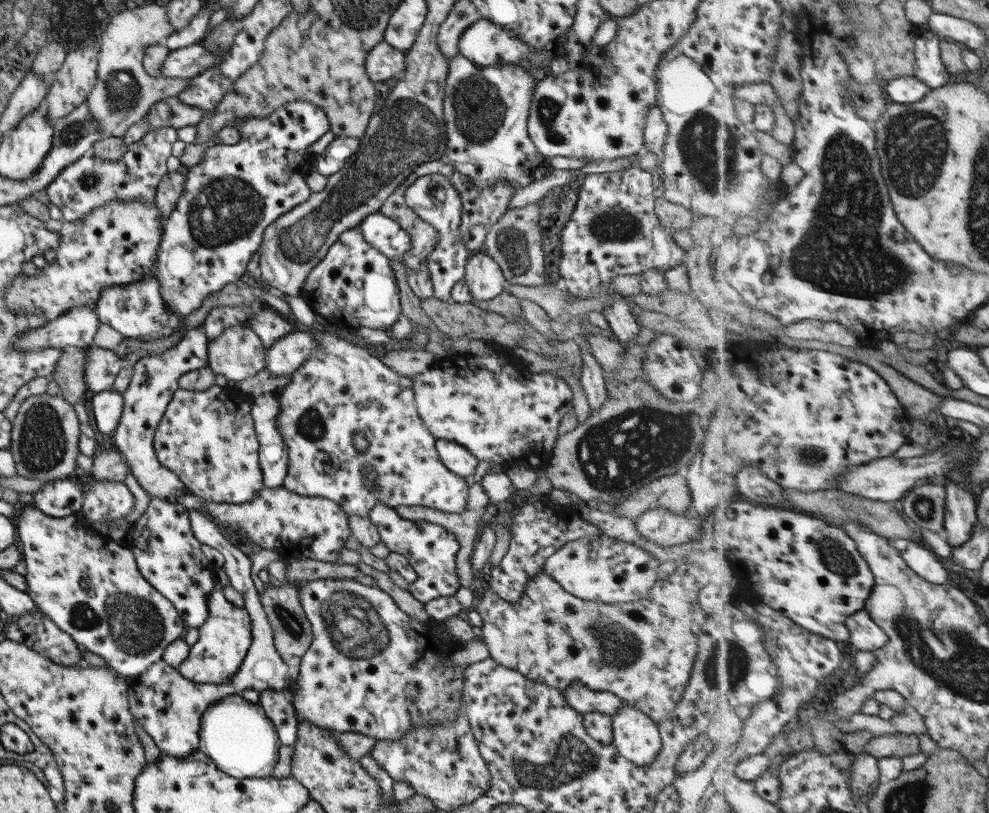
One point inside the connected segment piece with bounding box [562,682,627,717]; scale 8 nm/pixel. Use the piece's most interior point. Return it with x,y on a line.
584,700

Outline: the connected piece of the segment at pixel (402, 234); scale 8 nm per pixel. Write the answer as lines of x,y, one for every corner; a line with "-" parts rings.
380,212
368,214
357,228
366,241
389,259
401,260
402,256
412,248
410,235
402,229
398,222

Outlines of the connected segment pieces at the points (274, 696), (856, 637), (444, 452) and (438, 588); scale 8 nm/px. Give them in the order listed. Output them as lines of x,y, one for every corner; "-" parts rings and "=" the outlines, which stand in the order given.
262,690
260,691
260,700
256,703
264,709
268,718
274,723
281,744
294,744
298,720
294,704
288,695
284,691
=
867,608
855,613
849,619
848,626
852,632
850,642
860,651
877,651
885,648
886,644
891,640
890,633
877,624
=
437,439
436,448
442,464
458,477
466,479
476,472
479,460
466,447
446,439
=
376,501
370,512
369,520
376,526
380,541
393,553
401,554
408,559
417,573
417,579
409,584
409,593
422,603
438,597
454,596
461,587
457,573
457,555
460,544
450,531
442,526
425,521
410,521
401,518
394,508

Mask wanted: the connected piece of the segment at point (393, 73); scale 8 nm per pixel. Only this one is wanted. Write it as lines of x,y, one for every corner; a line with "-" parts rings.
384,41
370,50
366,59
367,74
373,82
391,83
405,76
406,52
393,48

